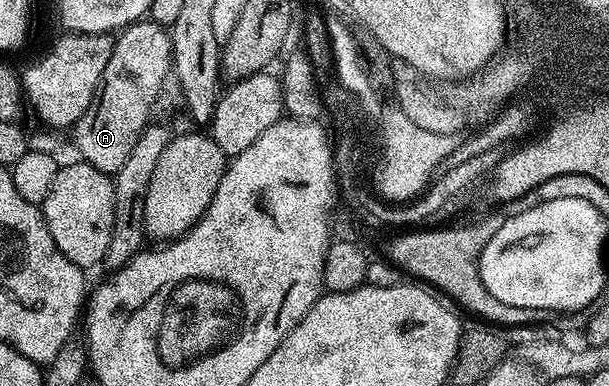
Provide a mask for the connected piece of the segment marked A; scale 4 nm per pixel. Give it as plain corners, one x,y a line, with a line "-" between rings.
149,18
131,23
115,39
113,52
102,73
102,80
95,90
94,100
89,108
78,118
72,133
78,154
84,161
90,163
103,173
114,174
119,171
134,144
143,134
144,128
150,123
151,112
163,90
166,78
170,77
172,42
170,31
156,24

